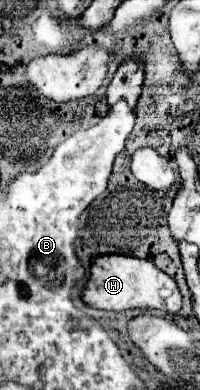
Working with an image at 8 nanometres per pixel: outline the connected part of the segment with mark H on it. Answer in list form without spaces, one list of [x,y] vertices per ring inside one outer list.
[[[107,254],[93,258],[91,278],[83,290],[83,302],[91,308],[111,312],[149,308],[149,310],[163,310],[167,314],[179,314],[183,306],[183,296],[179,292],[177,282],[163,270],[151,266],[147,260],[121,254]]]

